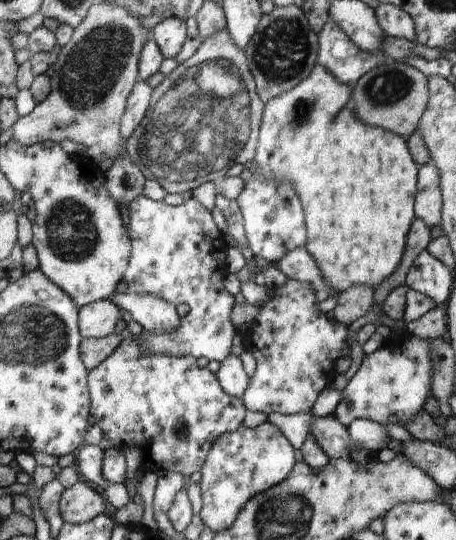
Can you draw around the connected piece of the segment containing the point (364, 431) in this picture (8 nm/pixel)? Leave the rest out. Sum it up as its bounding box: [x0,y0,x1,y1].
[347,418,398,463]

